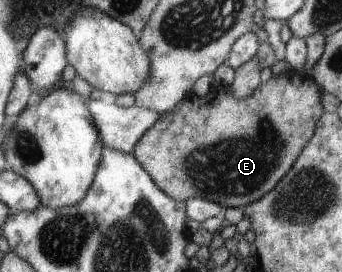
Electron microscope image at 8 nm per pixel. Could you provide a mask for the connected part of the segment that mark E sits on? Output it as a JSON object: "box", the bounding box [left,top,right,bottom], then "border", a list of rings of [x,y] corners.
{"box":[132,71,323,208],"border":[[[289,71],[289,73],[268,79],[266,82],[259,84],[259,87],[248,97],[239,99],[232,93],[231,87],[225,87],[224,85],[215,85],[214,88],[206,95],[193,95],[183,98],[175,108],[164,112],[160,120],[151,129],[148,129],[141,139],[137,142],[137,145],[133,148],[132,154],[137,158],[142,166],[152,176],[152,180],[156,182],[158,186],[172,198],[176,198],[177,201],[186,201],[192,198],[205,198],[211,201],[220,203],[223,208],[239,207],[244,208],[254,201],[260,200],[266,193],[272,191],[281,179],[287,175],[288,171],[296,163],[296,159],[301,155],[301,152],[307,147],[309,140],[316,133],[316,125],[319,123],[321,116],[323,116],[323,107],[321,107],[321,97],[323,97],[323,91],[321,86],[311,79],[305,79],[301,75],[297,75],[297,71]]]}

